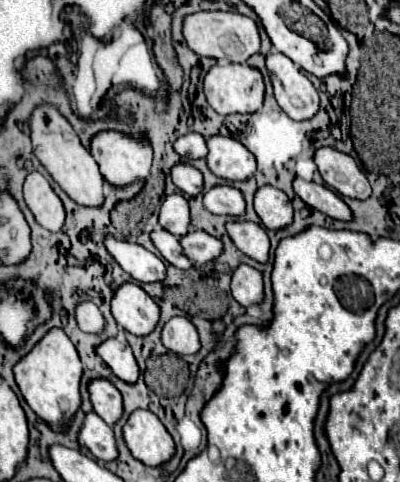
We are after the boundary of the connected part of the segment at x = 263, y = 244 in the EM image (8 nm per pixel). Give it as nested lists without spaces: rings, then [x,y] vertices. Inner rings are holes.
[[[234,220],[234,222],[226,222],[226,232],[236,244],[236,248],[242,250],[246,256],[258,262],[268,260],[270,240],[266,236],[266,230],[260,224],[250,222],[250,220],[244,220],[244,222]]]

